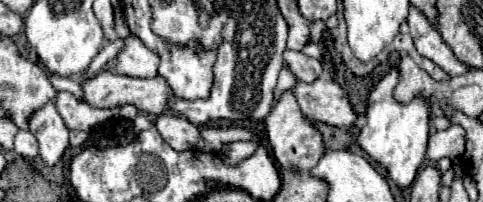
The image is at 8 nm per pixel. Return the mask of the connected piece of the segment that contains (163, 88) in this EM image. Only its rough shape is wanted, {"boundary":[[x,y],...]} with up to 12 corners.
{"boundary":[[100,72],[82,84],[92,108],[134,104],[140,112],[170,112],[178,100],[154,78]]}

